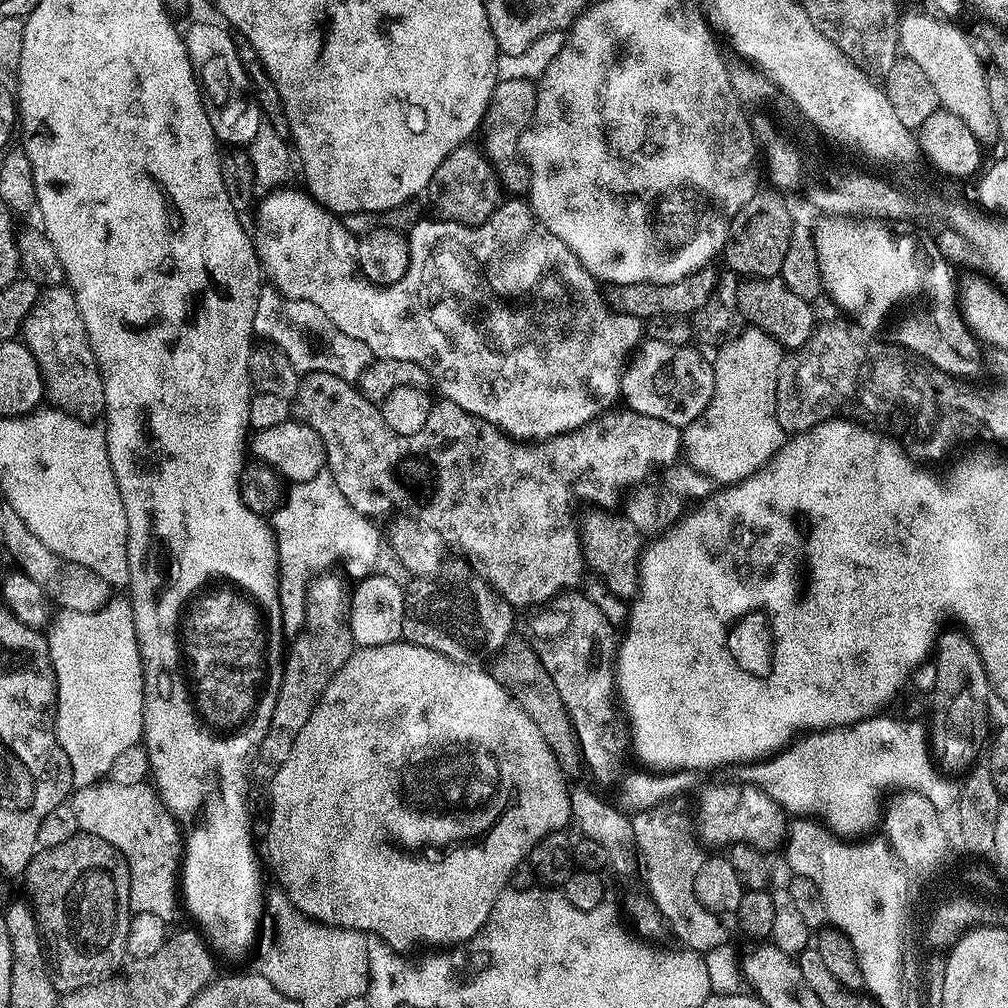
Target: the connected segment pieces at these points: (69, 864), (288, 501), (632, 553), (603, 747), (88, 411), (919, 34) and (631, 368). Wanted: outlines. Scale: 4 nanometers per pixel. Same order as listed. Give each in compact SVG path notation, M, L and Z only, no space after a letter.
M79 831L68 842L62 842L62 846L39 849L28 863L22 883L28 887L26 900L38 922L40 939L44 942L46 959L57 993L73 992L107 977L113 971L111 968L115 966L116 959L120 955L123 957L126 952L125 945L116 941L116 927L120 924L120 904L122 908L132 885L132 875L124 855L114 846L110 846L110 842L92 836L89 832Z
M321 474L310 478L306 482L301 484L292 484L291 487L287 489L286 495L279 508L275 512L271 513L270 523L272 526L272 531L276 534L276 553L280 558L280 607L285 610L291 610L292 607L303 605L304 602L304 590L306 587L306 582L313 579L314 573L317 570L324 570L331 560L348 560L353 556L356 559L356 568L360 571L360 574L368 574L373 571L372 568L380 560L380 544L382 548L382 532L375 528L373 521L369 517L362 515L358 510L354 510L354 506L350 506L350 502L346 502L345 496L342 494L342 490L338 490L338 486L334 482L334 478L331 474Z
M592 510L584 516L580 524L580 550L584 554L585 565L594 568L609 590L621 598L635 597L638 591L638 565L642 555L642 534L619 511Z
M580 590L561 591L547 604L537 607L528 620L527 635L542 666L546 666L546 674L554 678L554 686L558 686L558 694L572 716L572 725L580 739L580 751L584 753L587 767L592 767L596 772L604 772L612 764L612 744L608 739L612 736L611 724L616 716L615 710L612 709L612 696L614 700L614 689L618 684L618 677L614 671L614 661L618 655L618 635L616 636L617 629L590 597L583 591L576 591Z
M67 286L44 288L36 305L24 320L22 342L34 354L44 379L47 399L59 411L85 422L104 414L104 380L92 353L92 347L78 310L76 293Z
M912 12L909 16L901 17L899 51L907 59L918 62L919 68L926 73L926 79L934 85L934 90L938 93L940 107L955 114L957 118L962 118L962 123L970 129L970 134L974 134L981 146L999 145L1001 138L998 119L994 116L988 89L990 76L984 73L984 64L980 61L975 46L952 22L932 16Z
M645 339L627 361L620 378L623 403L638 414L662 418L678 429L685 429L708 409L714 394L716 370L711 359L688 344L670 346L670 342Z

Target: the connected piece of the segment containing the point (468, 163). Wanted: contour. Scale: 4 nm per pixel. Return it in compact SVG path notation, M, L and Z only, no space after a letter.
M466 143L461 148L455 148L446 158L446 162L442 162L442 166L438 166L438 170L434 170L434 178L430 178L426 196L430 204L430 199L432 199L432 204L436 207L435 215L439 219L453 220L459 224L475 226L489 220L502 203L502 189L499 178L494 174L494 170L485 158L483 151L479 147L472 147L471 143Z

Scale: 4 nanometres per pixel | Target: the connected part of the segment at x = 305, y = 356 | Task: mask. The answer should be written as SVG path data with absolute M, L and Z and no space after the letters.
M271 286L260 289L252 328L257 337L265 336L265 341L280 349L300 374L324 372L354 382L374 359L366 342L342 333L314 303L286 299Z

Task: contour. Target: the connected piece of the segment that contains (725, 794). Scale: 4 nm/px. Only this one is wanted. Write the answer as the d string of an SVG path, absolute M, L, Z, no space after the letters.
M716 784L708 787L701 794L698 800L698 836L696 835L696 838L703 847L714 846L724 850L736 844L744 844L750 845L759 852L770 854L772 850L785 843L790 827L787 812L761 788L753 784L745 785L741 787L738 784Z

